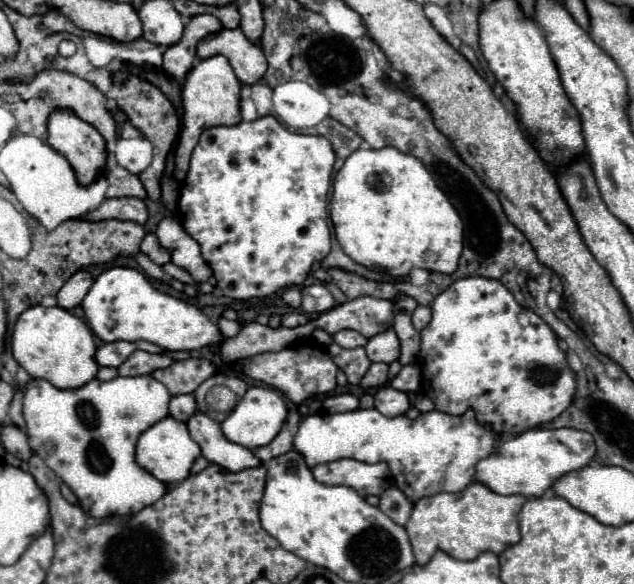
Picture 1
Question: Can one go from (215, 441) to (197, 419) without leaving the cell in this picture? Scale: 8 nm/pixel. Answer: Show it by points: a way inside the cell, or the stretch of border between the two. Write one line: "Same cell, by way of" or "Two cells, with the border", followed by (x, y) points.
Same cell, by way of (204, 422)

